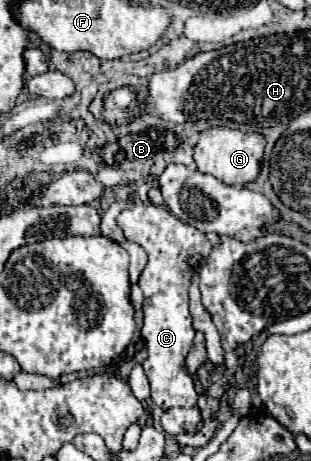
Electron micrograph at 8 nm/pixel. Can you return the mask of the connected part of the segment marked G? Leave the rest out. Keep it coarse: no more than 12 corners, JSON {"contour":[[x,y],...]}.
{"contour":[[218,126],[194,148],[200,172],[224,184],[258,178],[266,140]]}

